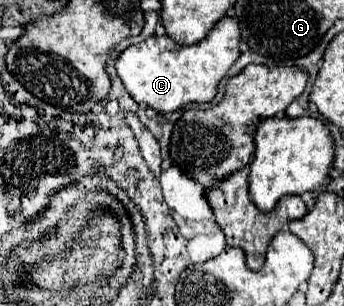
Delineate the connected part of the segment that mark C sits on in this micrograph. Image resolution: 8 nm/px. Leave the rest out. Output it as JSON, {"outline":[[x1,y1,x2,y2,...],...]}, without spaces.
{"outline":[[222,17,214,25,214,29,208,33,208,37,196,45,180,45,168,35,162,35,162,37,152,35,142,43,130,45,128,49,124,49,120,53,120,57,116,61,116,69,118,69,118,75,124,83,124,87,128,89,128,93,132,95,132,99,136,103,140,103,140,105,144,103,152,109,158,109,160,113,172,113,188,103,212,101,218,91,218,83,226,77,228,69,236,63,238,57,240,57,240,23,236,17]]}

